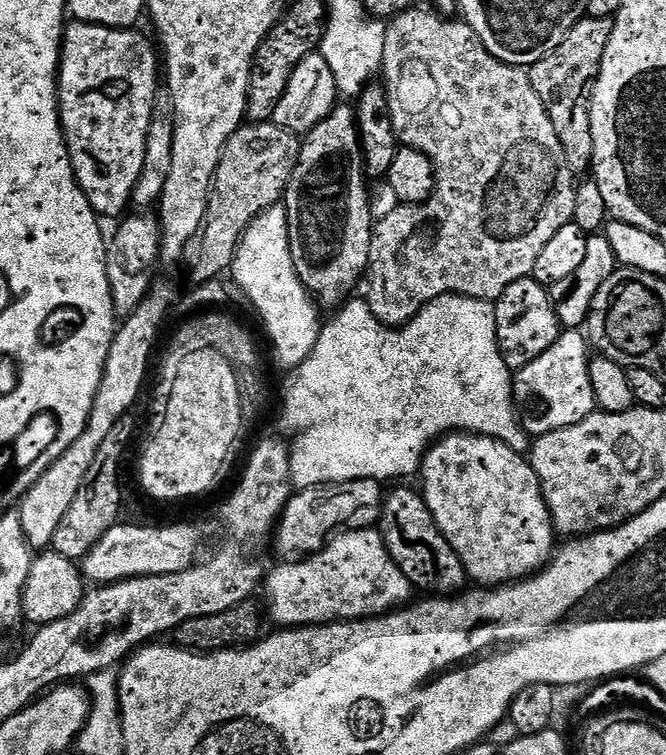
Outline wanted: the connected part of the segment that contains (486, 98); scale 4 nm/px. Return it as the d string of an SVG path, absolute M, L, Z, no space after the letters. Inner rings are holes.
M420 6L411 8L410 11L393 16L391 20L387 21L388 29L386 30L385 56L382 67L382 83L388 92L388 109L397 141L403 147L413 148L426 154L426 158L430 158L436 175L436 185L432 195L428 197L426 206L422 204L396 206L393 212L386 213L381 220L379 217L372 234L366 273L366 284L368 280L366 299L374 318L378 318L378 322L382 322L390 328L403 328L427 304L434 302L440 296L465 296L475 300L495 302L500 299L506 286L531 277L534 262L538 262L538 254L542 254L546 242L550 242L550 238L554 238L554 234L558 234L558 230L562 230L562 226L573 223L578 185L574 174L568 168L566 150L562 150L562 142L558 142L558 134L554 134L554 122L550 122L550 114L546 110L542 98L538 98L538 94L534 94L534 86L530 82L527 71L494 58L494 54L490 54L490 50L486 50L486 46L478 38L476 31L467 22L443 24L442 21L435 20L430 13L423 12L422 8ZM427 80L432 83L432 89L424 96L424 83Z

